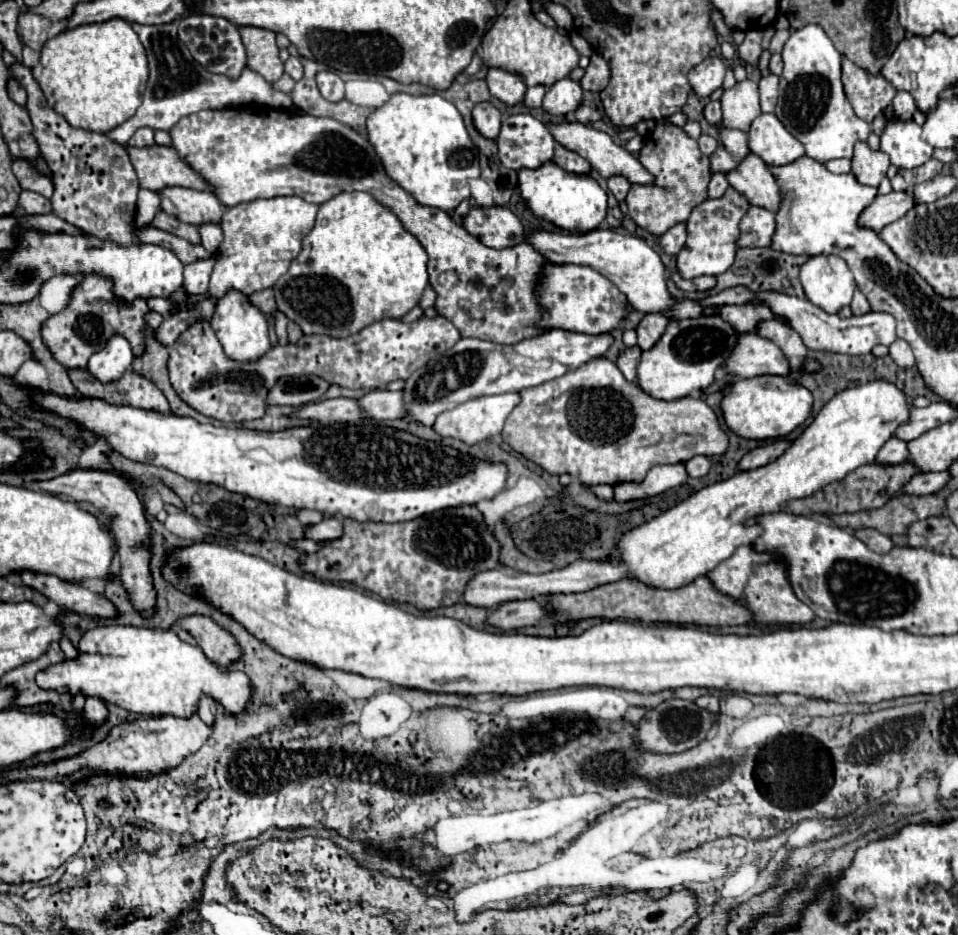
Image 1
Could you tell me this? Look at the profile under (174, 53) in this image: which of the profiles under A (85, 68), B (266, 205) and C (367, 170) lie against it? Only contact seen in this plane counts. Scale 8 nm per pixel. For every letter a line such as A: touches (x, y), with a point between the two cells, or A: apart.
A: touches (147, 79)
B: apart
C: touches (230, 108)

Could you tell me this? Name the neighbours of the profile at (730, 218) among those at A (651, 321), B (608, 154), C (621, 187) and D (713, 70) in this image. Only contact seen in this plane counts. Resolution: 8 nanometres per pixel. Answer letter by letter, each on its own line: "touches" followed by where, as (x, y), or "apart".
A: apart
B: apart
C: apart
D: apart

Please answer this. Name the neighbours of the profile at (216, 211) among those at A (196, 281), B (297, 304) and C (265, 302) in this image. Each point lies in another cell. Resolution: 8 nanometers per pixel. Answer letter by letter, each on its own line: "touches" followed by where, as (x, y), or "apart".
A: apart
B: apart
C: apart

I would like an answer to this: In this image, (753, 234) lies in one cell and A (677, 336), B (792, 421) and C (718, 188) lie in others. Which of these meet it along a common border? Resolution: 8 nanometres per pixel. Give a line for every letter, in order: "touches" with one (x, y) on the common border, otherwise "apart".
A: apart
B: apart
C: apart

